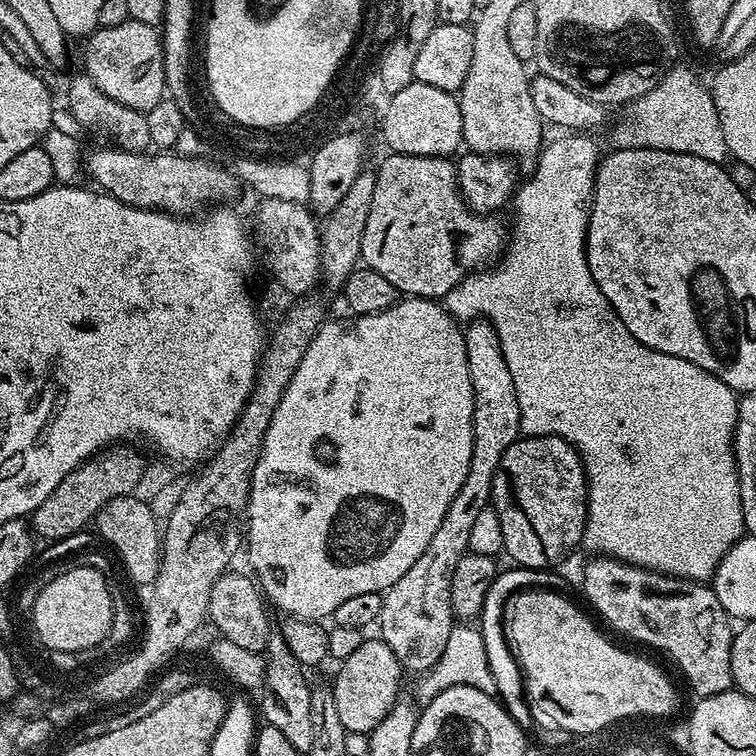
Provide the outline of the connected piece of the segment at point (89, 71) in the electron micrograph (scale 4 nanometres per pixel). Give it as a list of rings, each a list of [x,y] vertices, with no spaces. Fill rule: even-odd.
[[[129,19],[122,26],[97,27],[85,44],[83,71],[102,94],[145,114],[165,99],[164,42],[156,28]]]

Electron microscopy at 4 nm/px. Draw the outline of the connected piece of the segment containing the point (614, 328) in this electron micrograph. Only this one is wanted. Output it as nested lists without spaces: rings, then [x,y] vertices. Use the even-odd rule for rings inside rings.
[[[591,135],[557,136],[560,136],[557,140],[549,139],[543,145],[531,169],[532,177],[525,184],[523,181],[516,189],[516,225],[513,228],[511,225],[502,259],[495,266],[487,270],[477,270],[462,282],[458,282],[458,286],[448,292],[446,307],[453,320],[457,322],[471,322],[477,317],[491,320],[500,339],[506,366],[510,366],[510,378],[514,378],[521,433],[524,436],[560,436],[575,446],[576,453],[584,464],[584,474],[588,477],[588,517],[584,523],[583,547],[588,547],[592,554],[599,554],[601,557],[638,568],[646,568],[649,572],[659,572],[682,580],[711,581],[719,560],[746,532],[734,451],[737,393],[733,392],[730,386],[726,386],[726,382],[714,378],[714,374],[694,366],[694,362],[686,362],[686,358],[674,358],[674,354],[662,354],[658,350],[650,350],[650,346],[642,346],[642,342],[638,342],[638,338],[634,338],[634,334],[630,334],[630,330],[622,326],[615,310],[606,302],[602,290],[598,290],[594,274],[590,274],[584,245],[584,239],[588,236],[588,219],[592,213],[596,168],[602,159],[602,151],[600,152],[599,146],[592,141]]]

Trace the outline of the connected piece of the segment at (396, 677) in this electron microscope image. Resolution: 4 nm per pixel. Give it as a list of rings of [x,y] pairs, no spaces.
[[[365,638],[362,646],[350,654],[350,658],[339,661],[336,681],[330,684],[334,706],[338,706],[338,718],[345,732],[371,734],[386,718],[386,714],[396,705],[400,692],[402,669],[394,650],[385,640]]]

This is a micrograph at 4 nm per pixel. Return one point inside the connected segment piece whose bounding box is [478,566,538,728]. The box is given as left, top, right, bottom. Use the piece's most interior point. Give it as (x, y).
(505, 670)

